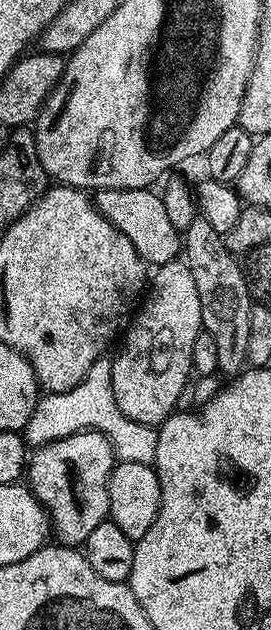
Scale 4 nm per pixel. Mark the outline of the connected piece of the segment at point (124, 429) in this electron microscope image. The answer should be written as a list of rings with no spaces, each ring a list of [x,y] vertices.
[[[110,360],[95,361],[93,367],[89,367],[87,377],[81,379],[77,387],[64,393],[47,393],[40,396],[29,423],[21,432],[28,446],[38,447],[53,443],[57,439],[65,439],[74,433],[82,433],[85,429],[95,429],[98,433],[104,433],[119,461],[154,465],[159,438],[158,428],[129,419],[121,411],[121,407],[117,407],[117,399],[113,395]]]

